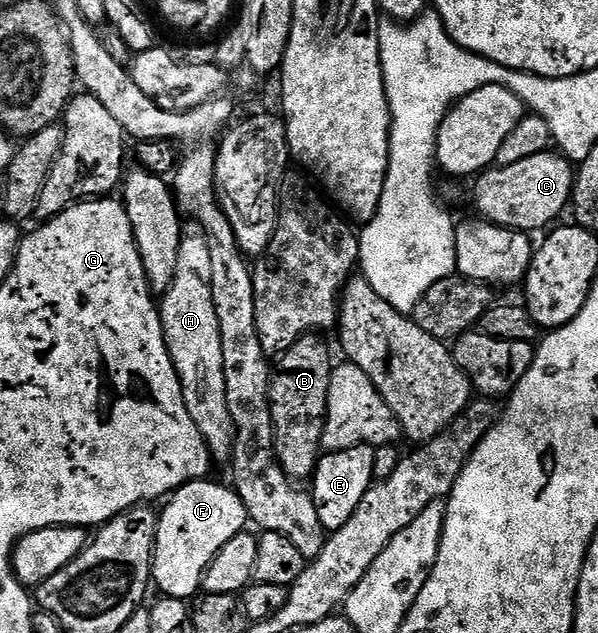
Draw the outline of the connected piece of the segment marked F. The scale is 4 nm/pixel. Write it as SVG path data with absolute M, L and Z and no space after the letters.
M211 478L187 481L171 493L163 506L163 512L161 508L158 513L159 525L155 527L151 579L164 597L190 601L202 589L203 575L217 550L248 527L249 517L234 487L214 484Z

